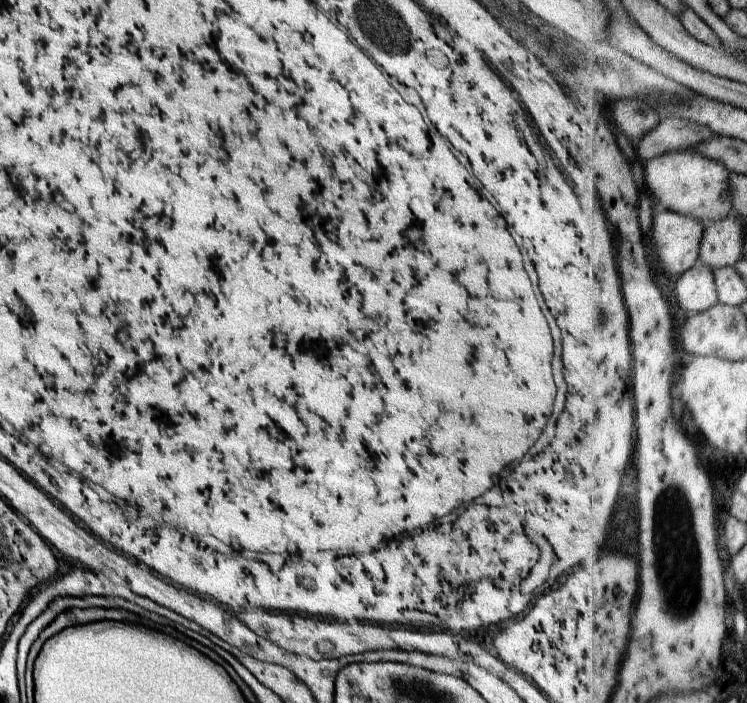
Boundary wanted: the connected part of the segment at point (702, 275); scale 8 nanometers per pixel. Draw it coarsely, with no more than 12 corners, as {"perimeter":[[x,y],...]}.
{"perimeter":[[704,259],[675,281],[683,310],[722,303],[716,268]]}

